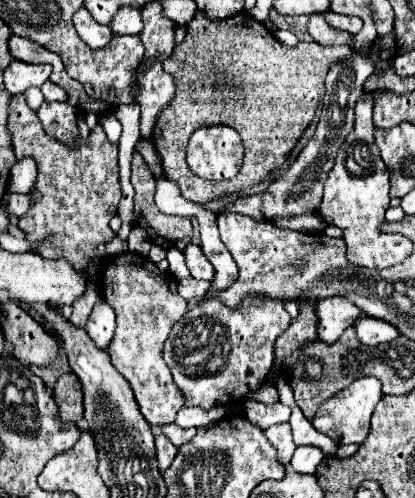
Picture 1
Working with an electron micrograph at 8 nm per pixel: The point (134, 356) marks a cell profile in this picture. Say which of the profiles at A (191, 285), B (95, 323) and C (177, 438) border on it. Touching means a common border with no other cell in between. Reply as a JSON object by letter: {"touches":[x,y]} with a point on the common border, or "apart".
{"A":{"touches":[180,294]},"B":{"touches":[115,316]},"C":{"touches":[165,424]}}

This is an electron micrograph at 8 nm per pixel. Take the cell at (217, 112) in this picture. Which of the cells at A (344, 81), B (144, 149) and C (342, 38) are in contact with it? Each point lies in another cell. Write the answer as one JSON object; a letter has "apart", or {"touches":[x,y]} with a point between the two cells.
{"A":{"touches":[329,71]},"B":{"touches":[158,155]},"C":{"touches":[331,45]}}

